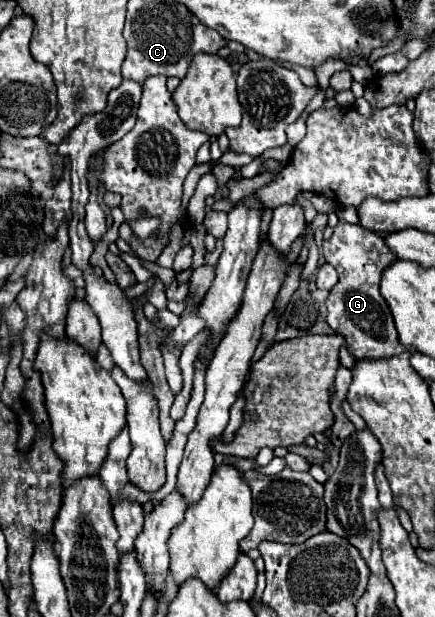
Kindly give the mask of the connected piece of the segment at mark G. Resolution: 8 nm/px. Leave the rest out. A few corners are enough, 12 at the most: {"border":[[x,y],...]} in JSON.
{"border":[[340,221],[322,243],[338,271],[326,321],[354,359],[398,345],[380,293],[398,259],[384,237]]}

